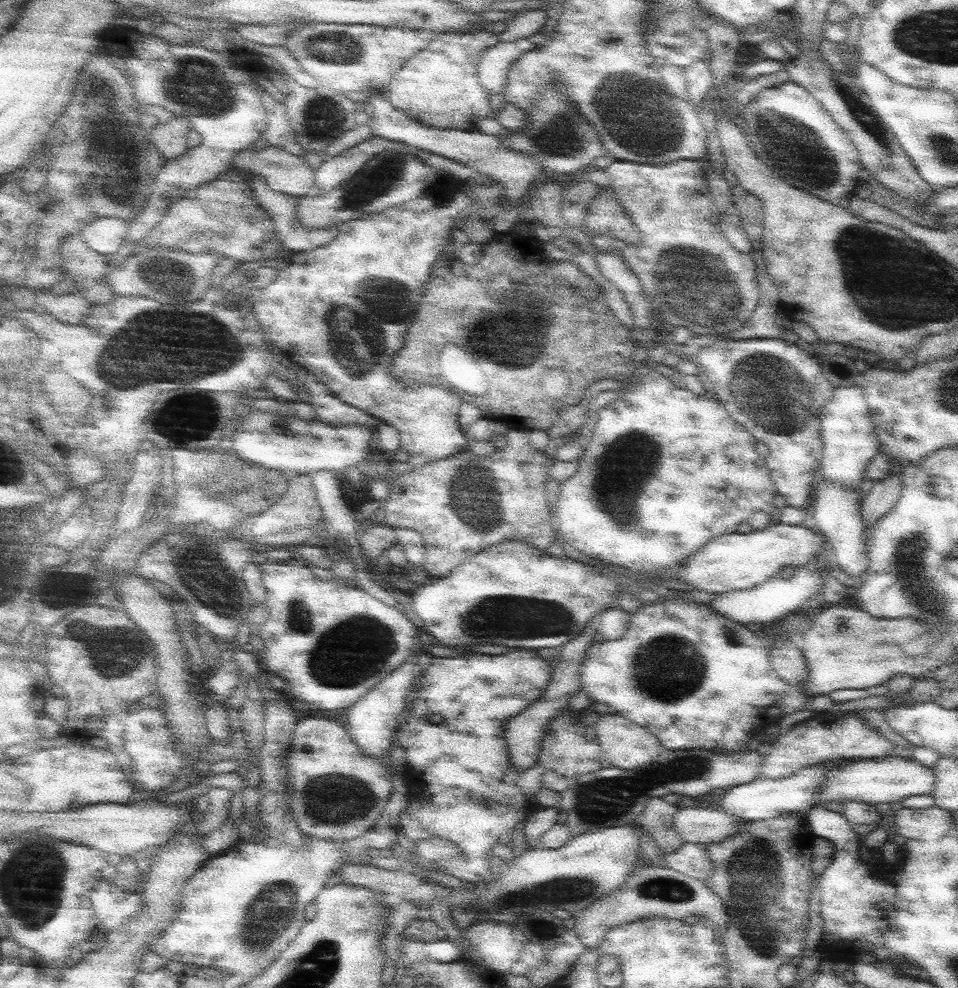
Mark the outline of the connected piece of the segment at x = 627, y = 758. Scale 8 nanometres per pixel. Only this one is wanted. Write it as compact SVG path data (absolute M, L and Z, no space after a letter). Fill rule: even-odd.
M601 714L596 726L596 738L602 748L604 759L608 759L610 764L623 769L633 769L650 764L660 753L660 740L654 736L647 728L630 720L627 716L614 714Z

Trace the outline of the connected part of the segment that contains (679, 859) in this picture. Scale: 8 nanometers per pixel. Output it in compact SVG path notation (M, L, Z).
M684 843L678 851L662 853L662 856L664 856L666 867L690 876L690 878L706 882L706 877L712 875L712 867L714 866L708 858L704 844Z

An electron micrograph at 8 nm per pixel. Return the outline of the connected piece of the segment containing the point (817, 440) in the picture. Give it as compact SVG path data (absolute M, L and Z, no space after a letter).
M781 338L727 339L718 346L714 342L702 347L694 356L702 377L713 384L714 394L724 404L730 416L744 425L748 432L752 432L757 441L767 444L770 451L765 463L777 488L777 494L784 496L788 505L808 511L810 482L821 468L823 457L820 414L824 405L832 400L836 390L824 376L819 356Z

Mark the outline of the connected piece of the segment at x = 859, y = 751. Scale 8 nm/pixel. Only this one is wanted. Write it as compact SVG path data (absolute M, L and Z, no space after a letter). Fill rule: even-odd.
M831 706L818 708L814 715L797 723L788 732L779 736L772 748L765 752L764 764L760 768L760 778L780 779L795 775L802 768L820 762L841 762L862 758L884 758L897 754L895 743L884 737L879 727L868 723L864 717L866 709L833 711Z

